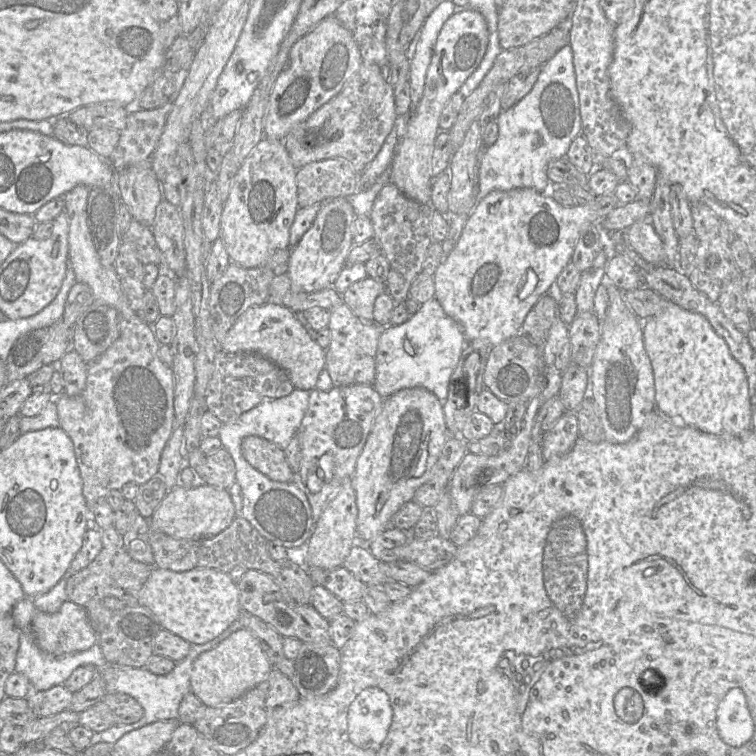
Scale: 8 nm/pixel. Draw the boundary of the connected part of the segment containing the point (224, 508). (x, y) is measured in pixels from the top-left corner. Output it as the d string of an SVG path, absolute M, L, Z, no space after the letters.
M202 483L194 488L176 486L168 490L149 521L153 529L174 539L202 539L216 536L235 517L235 508L228 490Z

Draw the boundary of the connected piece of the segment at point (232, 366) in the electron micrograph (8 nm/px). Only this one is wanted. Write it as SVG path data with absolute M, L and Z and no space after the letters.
M219 350L207 385L205 403L208 411L222 424L227 424L263 401L287 396L294 389L286 371L270 359L256 353Z

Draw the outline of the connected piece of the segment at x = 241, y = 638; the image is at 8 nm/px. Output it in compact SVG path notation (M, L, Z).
M241 628L214 649L201 653L190 672L191 692L208 707L228 704L264 681L272 664L263 652L259 640L248 629Z

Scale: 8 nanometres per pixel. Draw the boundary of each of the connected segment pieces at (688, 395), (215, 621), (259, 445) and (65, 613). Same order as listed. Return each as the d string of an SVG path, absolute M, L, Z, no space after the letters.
M667 301L660 313L643 321L642 331L644 347L653 369L656 408L660 414L718 436L736 437L752 430L752 409L745 370L704 316Z
M153 567L139 595L139 606L147 608L162 630L169 631L190 645L206 644L218 637L242 613L237 585L228 573L211 568L184 572Z
M247 436L241 442L241 452L245 460L256 470L274 481L292 482L295 473L285 457L284 449L258 437Z
M31 598L19 600L10 612L16 627L29 631L37 647L47 655L60 658L88 650L97 643L97 636L83 607L65 601L59 611L48 614L39 611Z

